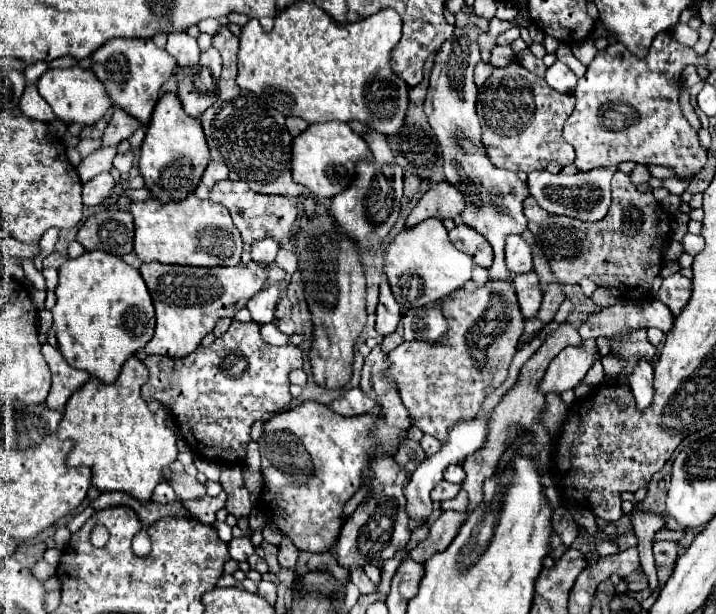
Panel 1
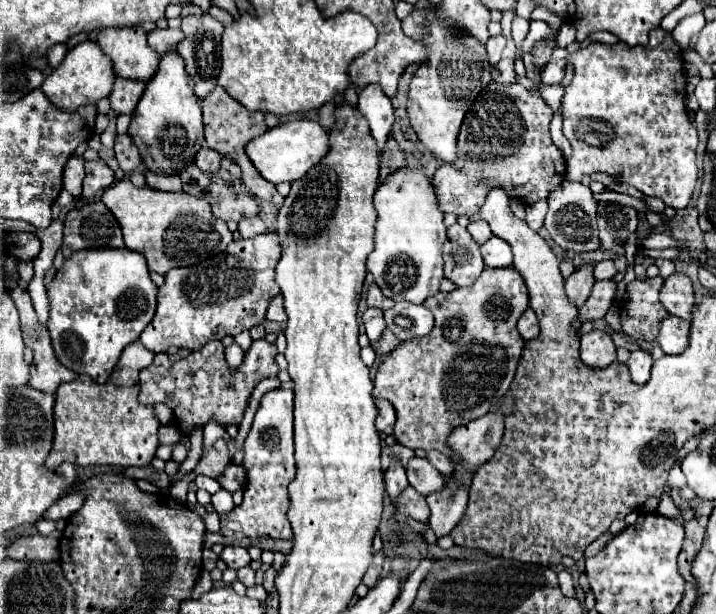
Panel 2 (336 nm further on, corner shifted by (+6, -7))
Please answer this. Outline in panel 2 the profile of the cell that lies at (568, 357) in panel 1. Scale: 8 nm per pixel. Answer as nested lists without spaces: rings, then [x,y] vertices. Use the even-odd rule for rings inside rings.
[[[591,330],[581,336],[581,360],[589,368],[605,368],[615,362],[615,344],[603,330]]]

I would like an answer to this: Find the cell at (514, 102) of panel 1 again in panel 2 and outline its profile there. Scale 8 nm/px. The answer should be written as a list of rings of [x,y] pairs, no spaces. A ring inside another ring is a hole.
[[[495,80],[485,86],[461,124],[457,164],[441,164],[433,176],[439,210],[473,216],[491,186],[505,188],[509,196],[523,198],[525,204],[547,198],[565,180],[565,158],[549,136],[551,118],[553,110],[541,98],[539,86],[527,90],[517,82],[499,84]]]

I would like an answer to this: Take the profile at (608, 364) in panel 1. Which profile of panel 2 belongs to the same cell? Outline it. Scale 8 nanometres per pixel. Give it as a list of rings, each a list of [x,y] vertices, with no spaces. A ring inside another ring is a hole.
[[[667,316],[659,324],[659,334],[655,342],[665,354],[681,354],[687,348],[687,336],[689,336],[689,320]]]

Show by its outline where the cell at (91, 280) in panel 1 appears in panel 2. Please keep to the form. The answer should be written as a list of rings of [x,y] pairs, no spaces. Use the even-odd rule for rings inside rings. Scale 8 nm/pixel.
[[[107,248],[107,250],[79,250],[79,252],[75,252],[71,258],[65,260],[63,268],[57,270],[55,280],[47,286],[47,294],[49,294],[49,324],[47,324],[47,326],[49,326],[49,334],[51,334],[51,342],[53,342],[53,350],[55,350],[57,360],[59,360],[63,366],[67,366],[67,368],[71,368],[73,372],[77,372],[77,374],[87,374],[87,376],[91,376],[97,384],[107,382],[107,378],[111,376],[111,372],[113,372],[113,368],[115,368],[115,364],[117,364],[123,348],[125,348],[129,342],[135,342],[135,340],[141,336],[141,330],[147,328],[149,322],[153,320],[153,316],[155,316],[155,306],[157,306],[157,286],[155,286],[155,284],[151,282],[151,278],[149,278],[149,270],[147,270],[147,264],[145,264],[143,254],[137,254],[137,252],[127,250],[127,248],[123,248],[123,250],[109,250],[109,248]]]

